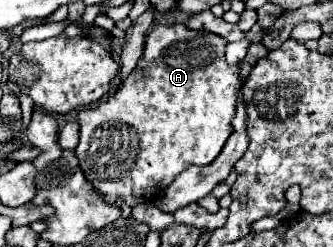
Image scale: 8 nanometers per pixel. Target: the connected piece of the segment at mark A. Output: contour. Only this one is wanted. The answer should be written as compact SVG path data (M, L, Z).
M156 25L146 35L138 67L120 83L118 91L108 99L98 101L98 105L78 111L80 143L76 155L86 179L106 195L106 199L128 207L154 201L180 171L190 165L208 165L218 157L232 133L232 117L236 115L236 99L242 83L240 67L268 55L268 49L262 43L252 43L244 61L228 65L224 59L226 43L228 41L220 35L192 31L186 25Z

